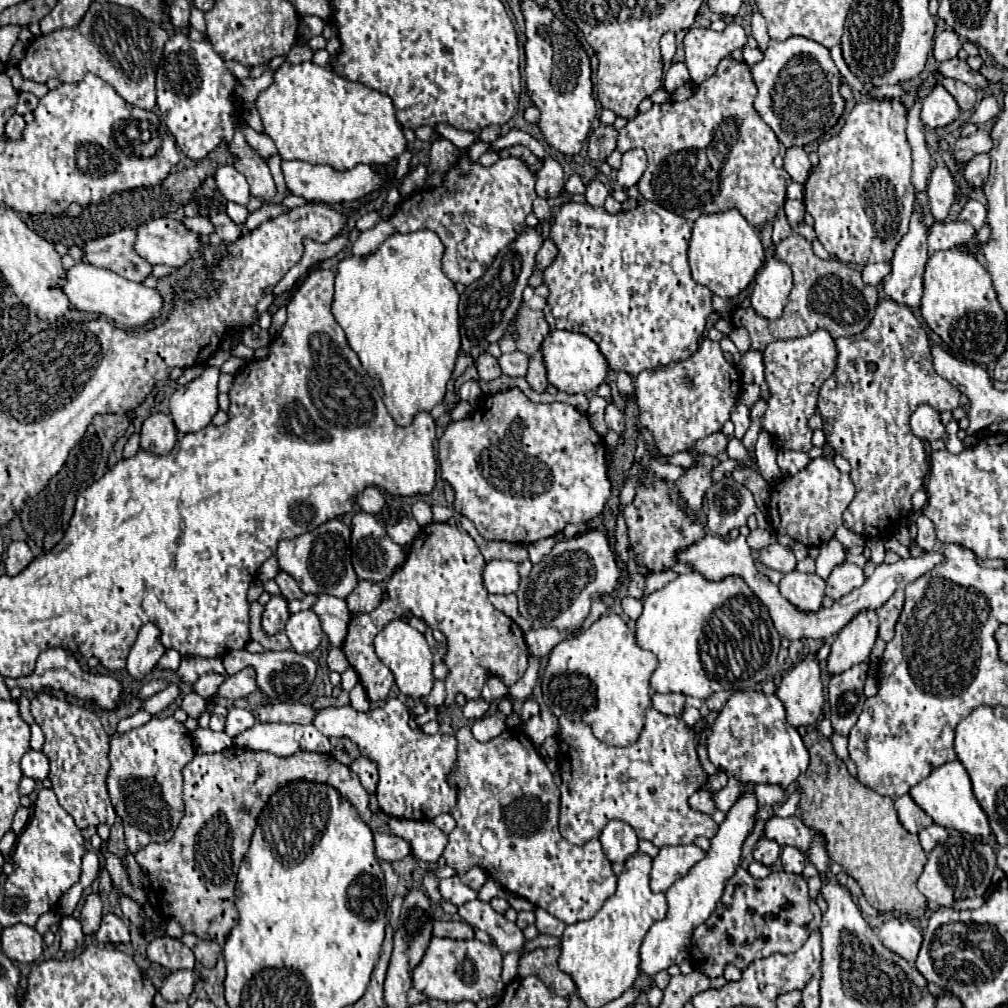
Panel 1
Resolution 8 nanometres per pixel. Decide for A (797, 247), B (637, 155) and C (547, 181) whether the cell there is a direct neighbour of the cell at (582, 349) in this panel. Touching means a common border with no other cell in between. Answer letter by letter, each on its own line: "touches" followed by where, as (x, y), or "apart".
A: apart
B: apart
C: apart

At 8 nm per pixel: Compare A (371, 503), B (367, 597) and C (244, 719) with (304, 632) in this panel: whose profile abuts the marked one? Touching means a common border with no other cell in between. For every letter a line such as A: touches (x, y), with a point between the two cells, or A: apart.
A: apart
B: apart
C: apart

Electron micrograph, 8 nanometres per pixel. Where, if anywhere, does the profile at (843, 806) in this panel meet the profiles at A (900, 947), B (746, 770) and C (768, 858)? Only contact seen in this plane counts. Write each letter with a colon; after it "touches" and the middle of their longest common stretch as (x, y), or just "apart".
A: touches (906, 916)
B: touches (808, 760)
C: apart

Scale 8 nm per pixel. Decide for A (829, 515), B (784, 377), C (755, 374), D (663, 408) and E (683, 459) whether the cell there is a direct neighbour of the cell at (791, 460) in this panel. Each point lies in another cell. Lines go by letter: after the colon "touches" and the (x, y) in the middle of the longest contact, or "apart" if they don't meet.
A: touches (798, 471)
B: touches (793, 449)
C: apart
D: apart
E: apart

